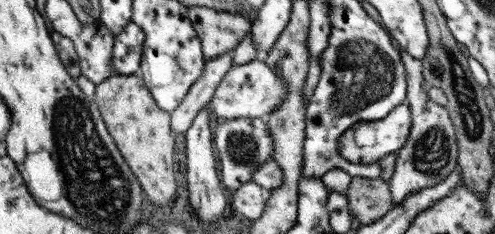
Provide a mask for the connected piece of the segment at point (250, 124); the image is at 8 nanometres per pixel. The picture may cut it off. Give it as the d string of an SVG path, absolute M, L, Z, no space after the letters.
M245 118L220 119L215 133L213 145L221 163L222 185L231 192L238 191L239 186L252 181L254 171L274 157L274 141L266 119Z

